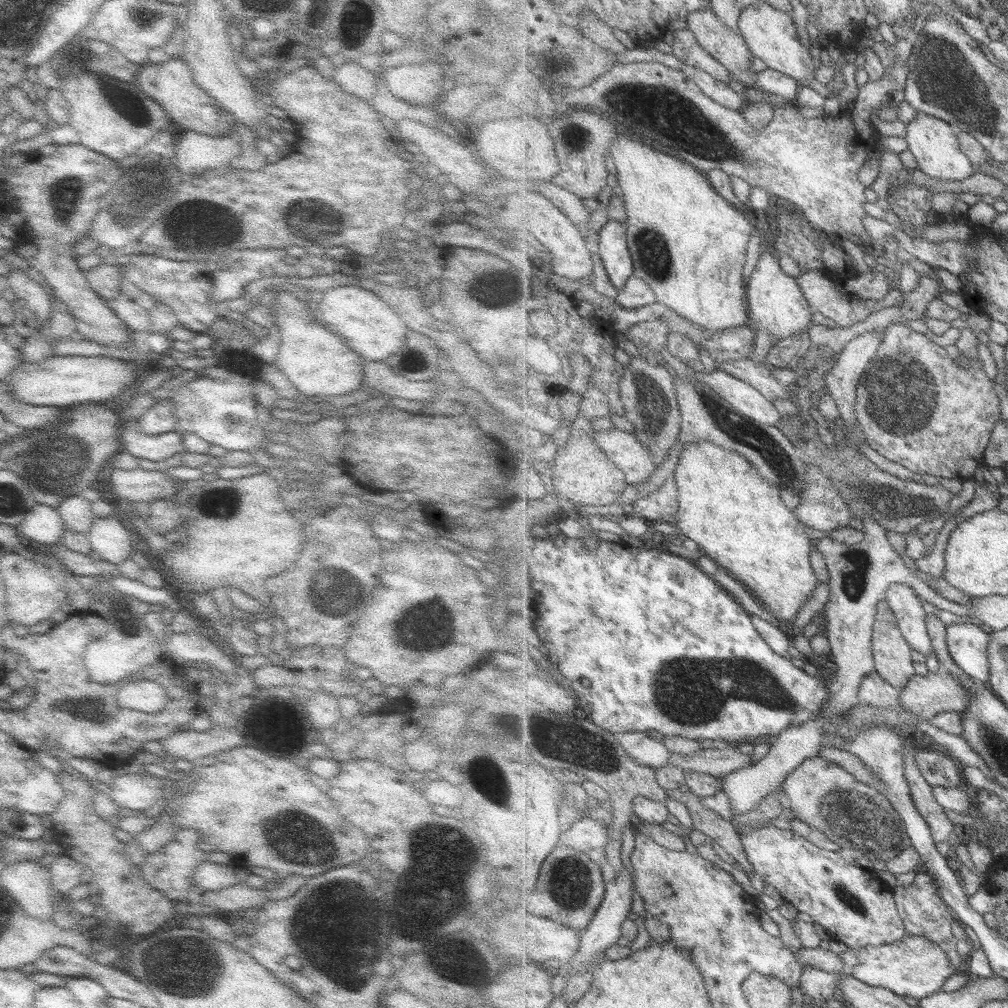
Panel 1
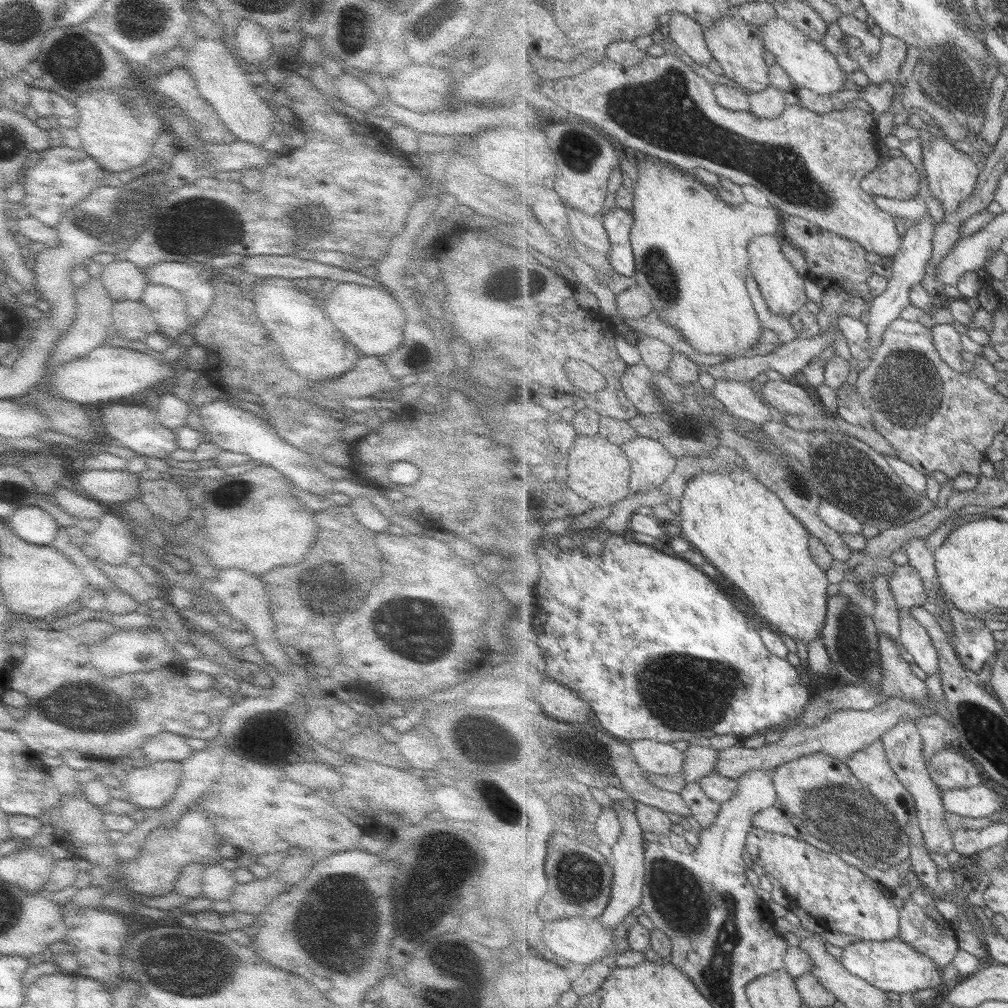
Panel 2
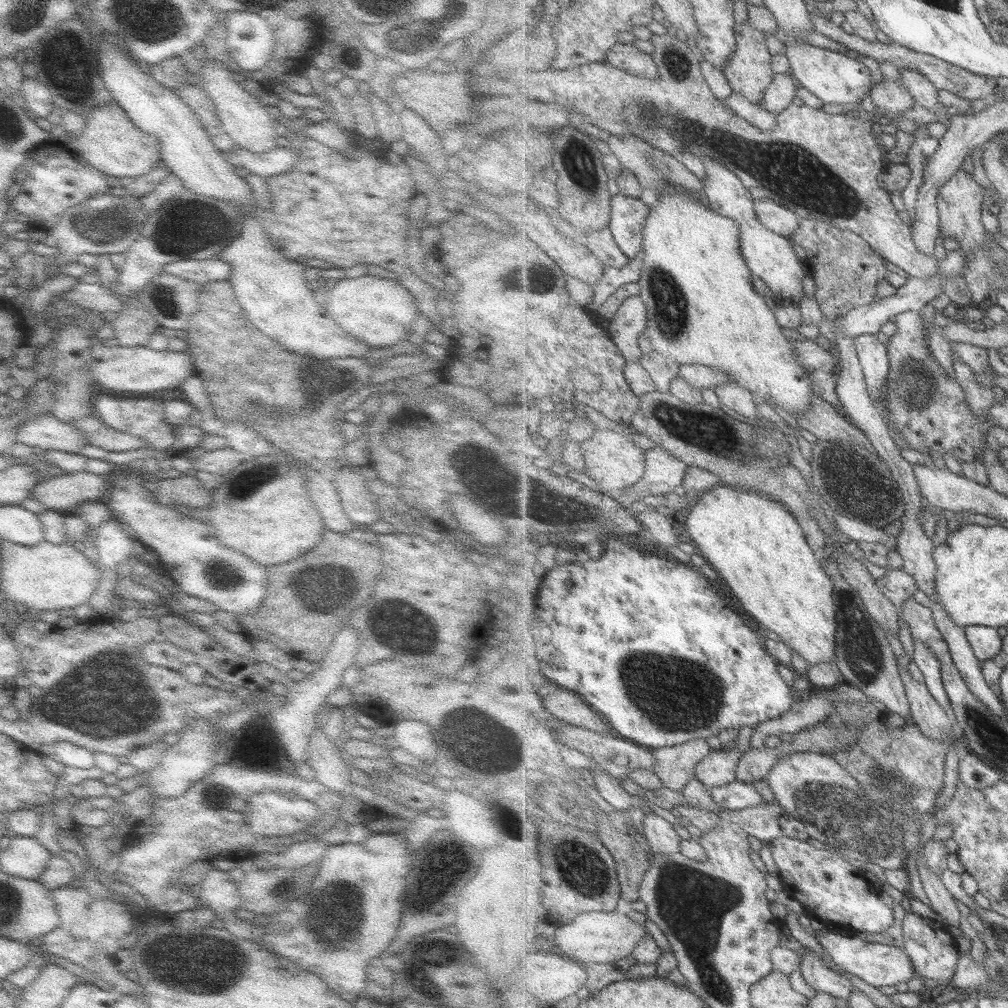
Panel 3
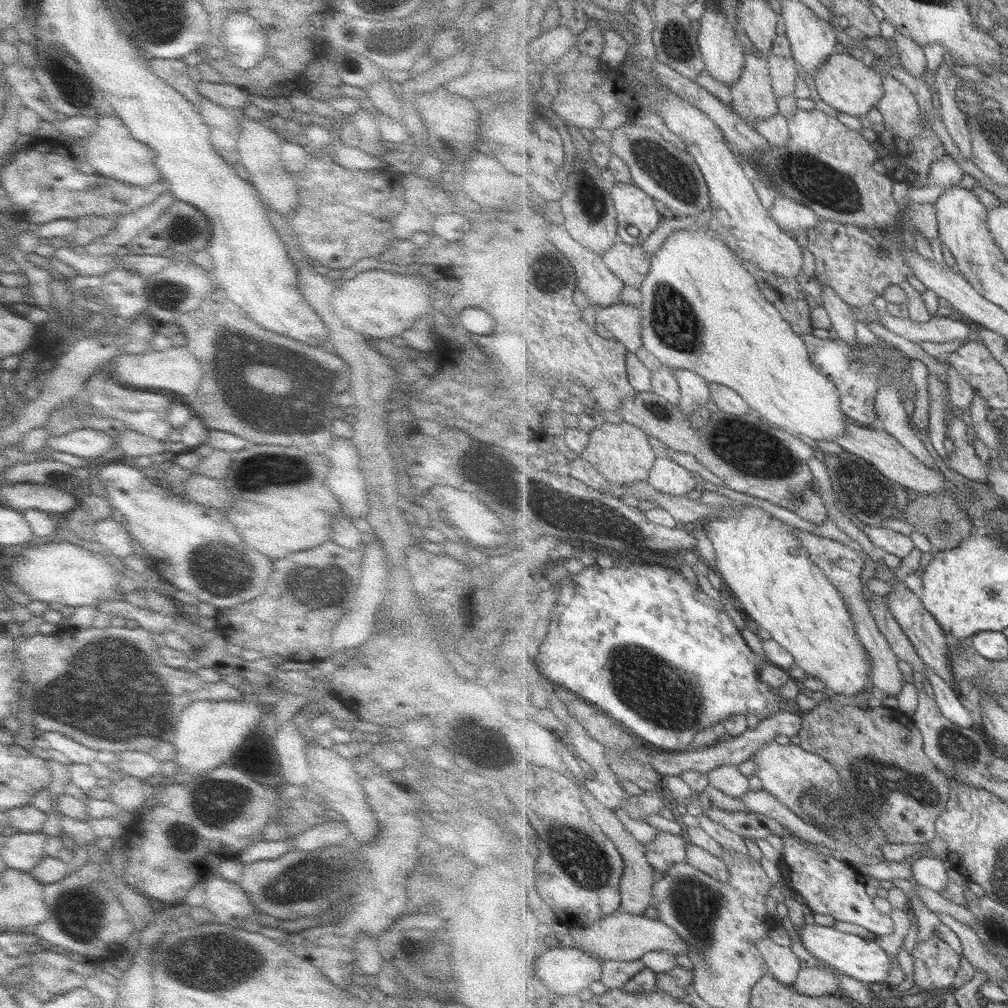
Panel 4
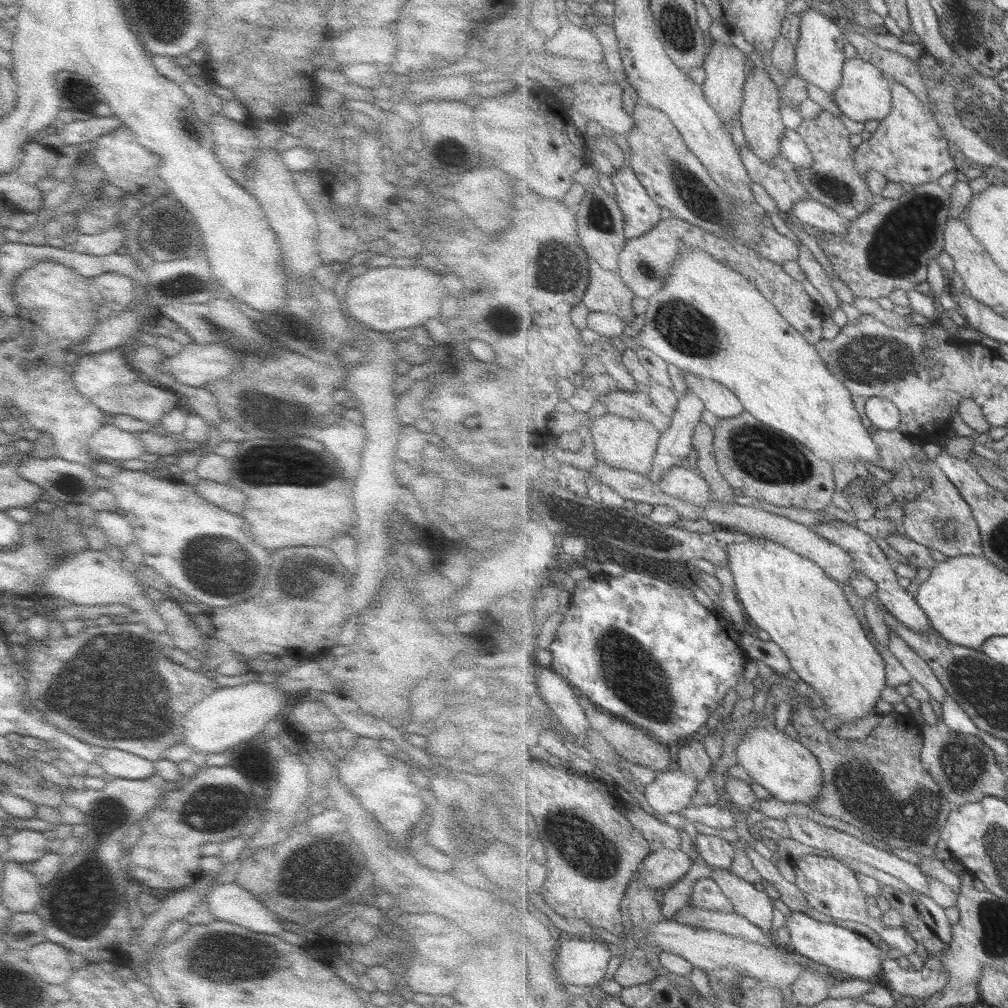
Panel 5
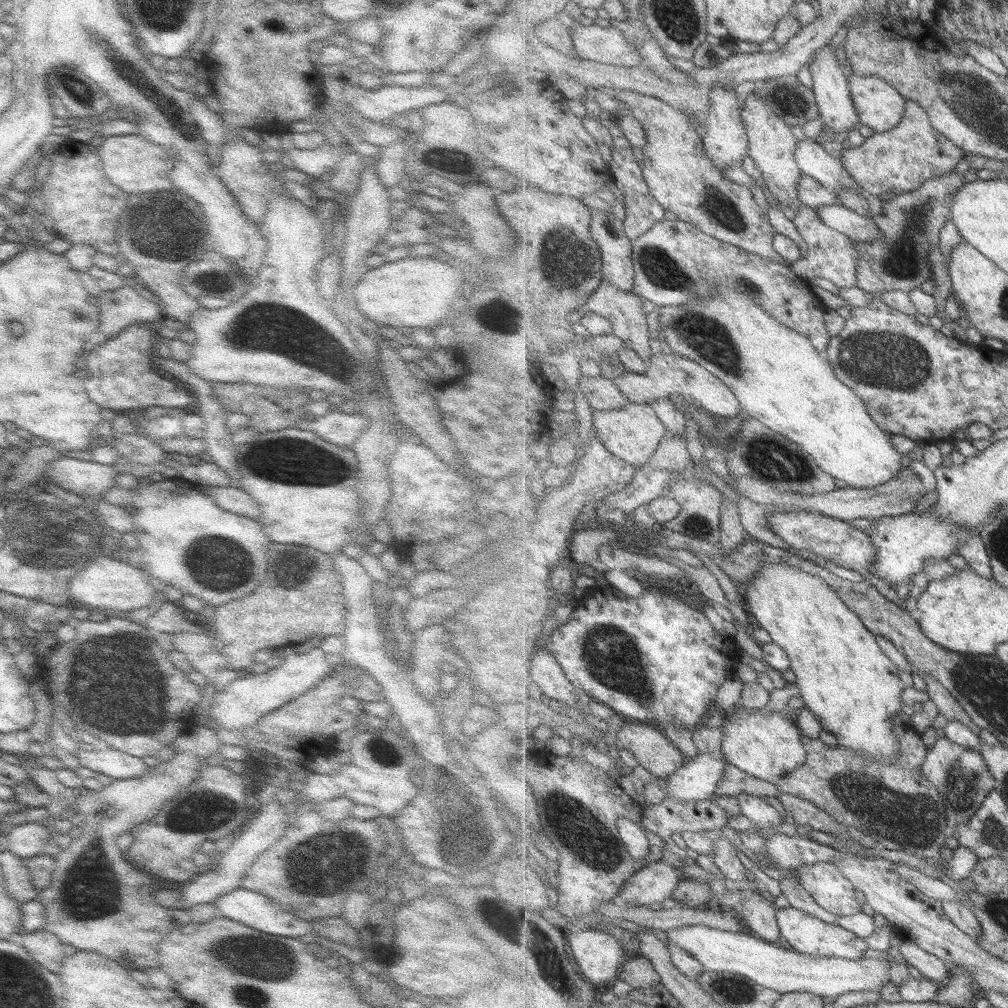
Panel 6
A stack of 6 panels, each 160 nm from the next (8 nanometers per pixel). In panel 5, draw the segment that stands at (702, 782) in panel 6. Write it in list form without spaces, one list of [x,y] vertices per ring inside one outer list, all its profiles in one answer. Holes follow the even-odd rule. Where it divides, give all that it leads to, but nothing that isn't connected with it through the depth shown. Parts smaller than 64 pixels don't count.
[[[680,769],[660,772],[649,786],[645,786],[644,796],[649,806],[661,815],[682,812],[693,802],[701,781],[693,773]]]

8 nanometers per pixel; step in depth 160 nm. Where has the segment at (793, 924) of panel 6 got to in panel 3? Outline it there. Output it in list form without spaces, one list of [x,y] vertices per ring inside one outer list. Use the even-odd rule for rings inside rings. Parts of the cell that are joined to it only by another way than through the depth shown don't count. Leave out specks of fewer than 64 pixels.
[[[825,930],[817,940],[835,964],[848,974],[858,976],[874,987],[895,986],[899,982],[909,982],[911,978],[920,978],[916,973],[910,956],[904,949],[880,943],[865,942],[855,935],[839,935]]]

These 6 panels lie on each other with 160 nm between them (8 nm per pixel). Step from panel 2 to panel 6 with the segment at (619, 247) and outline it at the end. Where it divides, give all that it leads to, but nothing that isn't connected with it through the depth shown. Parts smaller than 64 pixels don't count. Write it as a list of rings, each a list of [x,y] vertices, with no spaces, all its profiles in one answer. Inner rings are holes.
[[[608,121],[608,128],[612,135],[612,160],[610,161],[610,171],[614,176],[614,182],[624,196],[625,220],[624,230],[625,235],[633,242],[645,235],[654,224],[663,219],[665,216],[665,207],[653,196],[649,185],[647,184],[644,172],[641,168],[641,163],[633,156],[632,144],[627,137],[623,136],[623,130],[613,121]]]

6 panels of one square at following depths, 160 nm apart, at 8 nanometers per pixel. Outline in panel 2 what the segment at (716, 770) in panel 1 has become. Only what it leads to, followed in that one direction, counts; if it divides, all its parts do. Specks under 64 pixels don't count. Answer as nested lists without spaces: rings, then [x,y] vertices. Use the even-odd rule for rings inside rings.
[[[931,695],[927,705],[917,705],[915,701],[907,701],[904,698],[893,696],[888,697],[884,704],[875,706],[869,711],[845,710],[833,712],[827,720],[823,720],[821,724],[817,724],[813,728],[783,729],[781,738],[777,742],[767,743],[757,748],[745,748],[740,745],[720,750],[719,760],[716,764],[717,773],[737,780],[737,778],[751,770],[774,771],[779,765],[787,764],[792,760],[813,753],[825,753],[845,761],[872,742],[881,739],[887,730],[897,726],[901,720],[917,722],[917,718],[931,716],[932,714],[937,714],[937,703]]]

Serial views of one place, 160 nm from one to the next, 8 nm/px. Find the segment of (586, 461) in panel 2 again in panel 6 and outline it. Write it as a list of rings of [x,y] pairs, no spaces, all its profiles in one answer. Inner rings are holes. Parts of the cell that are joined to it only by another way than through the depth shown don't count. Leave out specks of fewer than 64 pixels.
[[[627,403],[618,409],[593,411],[593,428],[604,442],[604,445],[618,457],[637,468],[649,463],[656,454],[668,428],[660,419],[653,405],[648,403]]]

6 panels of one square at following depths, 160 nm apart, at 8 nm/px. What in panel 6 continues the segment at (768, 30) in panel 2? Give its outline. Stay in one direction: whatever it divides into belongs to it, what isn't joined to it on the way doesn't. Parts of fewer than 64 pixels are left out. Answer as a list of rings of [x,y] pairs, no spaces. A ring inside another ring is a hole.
[[[853,73],[849,80],[853,104],[861,125],[869,127],[874,133],[885,133],[903,121],[907,101],[893,86],[878,76],[855,76]]]

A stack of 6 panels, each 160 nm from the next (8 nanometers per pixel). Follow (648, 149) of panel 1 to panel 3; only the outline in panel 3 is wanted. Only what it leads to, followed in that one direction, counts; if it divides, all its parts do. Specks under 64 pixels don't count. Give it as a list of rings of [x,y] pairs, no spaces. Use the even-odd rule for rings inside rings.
[[[680,189],[663,191],[658,193],[657,203],[651,206],[648,222],[645,223],[645,231],[643,231],[643,244],[646,259],[645,266],[642,270],[641,277],[641,298],[648,308],[648,327],[646,335],[652,344],[654,350],[659,354],[674,360],[677,364],[703,364],[710,366],[715,370],[720,370],[728,374],[730,378],[741,387],[745,387],[747,391],[751,392],[756,397],[757,402],[775,402],[784,409],[789,416],[795,418],[796,414],[808,414],[812,410],[812,402],[814,402],[813,380],[807,374],[806,368],[802,365],[800,356],[797,354],[793,343],[784,335],[784,328],[777,320],[774,309],[767,306],[767,302],[763,300],[761,294],[757,294],[755,286],[753,286],[754,274],[747,268],[746,260],[743,260],[743,255],[740,249],[741,227],[737,221],[727,216],[717,214],[713,209],[709,208],[707,204],[703,204],[701,200],[697,200],[689,196],[687,192]],[[767,197],[756,201],[756,215],[765,228],[785,237],[791,237],[799,229],[802,219],[793,209]]]

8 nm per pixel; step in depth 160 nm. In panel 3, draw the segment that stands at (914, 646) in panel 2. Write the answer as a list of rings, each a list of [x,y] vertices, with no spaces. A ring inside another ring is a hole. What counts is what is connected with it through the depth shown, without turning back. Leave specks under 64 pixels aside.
[[[913,637],[913,642],[915,643],[913,660],[924,676],[924,683],[928,686],[929,692],[932,693],[935,701],[937,701],[941,707],[949,707],[949,697],[944,687],[944,680],[942,679],[942,664],[939,660],[935,659],[933,651],[931,651],[925,643],[917,641],[915,637]]]

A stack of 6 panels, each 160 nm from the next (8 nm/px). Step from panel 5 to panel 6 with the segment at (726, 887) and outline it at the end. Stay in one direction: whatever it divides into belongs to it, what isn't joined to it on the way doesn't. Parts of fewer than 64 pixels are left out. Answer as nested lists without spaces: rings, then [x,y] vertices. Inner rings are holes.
[[[745,891],[743,899],[734,911],[742,919],[750,934],[777,944],[782,935],[776,917],[778,909],[767,901],[763,893]]]

